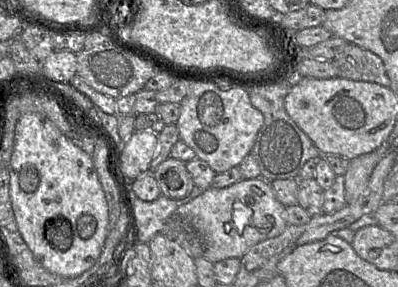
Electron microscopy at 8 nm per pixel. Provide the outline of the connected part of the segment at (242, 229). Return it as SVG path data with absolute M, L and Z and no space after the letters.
M262 178L242 179L226 188L206 189L201 195L180 206L176 215L199 233L203 240L204 258L212 263L228 258L241 259L255 244L280 235L287 227L283 218L285 206L274 196L270 182Z

